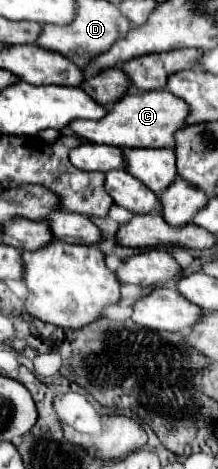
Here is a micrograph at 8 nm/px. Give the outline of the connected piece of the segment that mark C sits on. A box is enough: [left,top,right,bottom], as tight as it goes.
[70,88,188,148]

